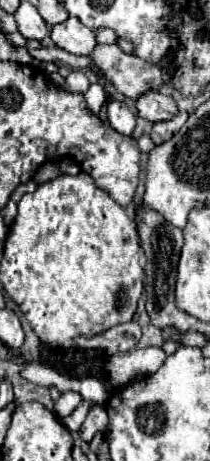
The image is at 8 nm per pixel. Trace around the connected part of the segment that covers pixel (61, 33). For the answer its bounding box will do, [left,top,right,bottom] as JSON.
[50,16,96,56]

